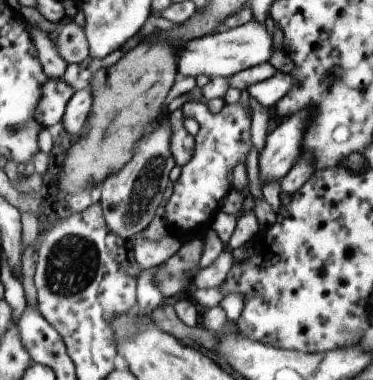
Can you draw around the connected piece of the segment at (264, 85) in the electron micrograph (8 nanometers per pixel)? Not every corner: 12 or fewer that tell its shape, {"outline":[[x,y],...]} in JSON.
{"outline":[[274,76],[250,84],[250,98],[270,110],[288,94],[294,78]]}

